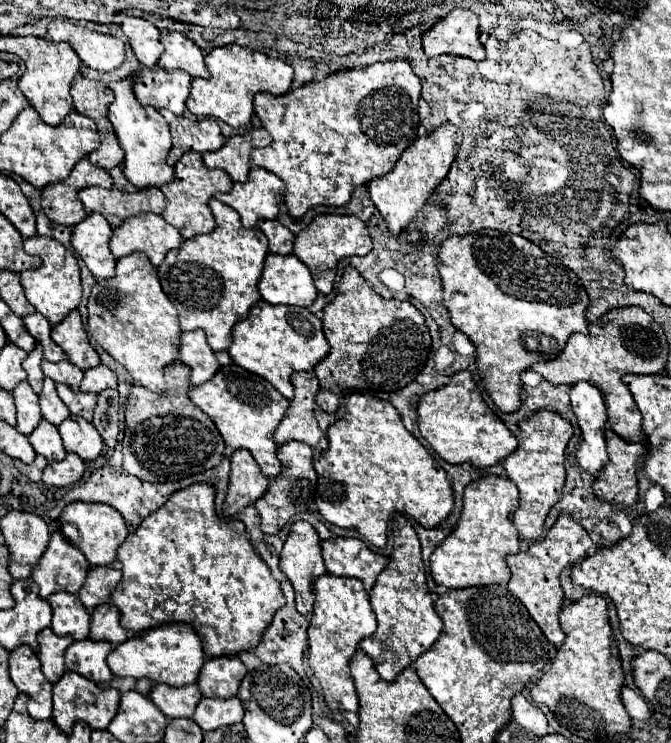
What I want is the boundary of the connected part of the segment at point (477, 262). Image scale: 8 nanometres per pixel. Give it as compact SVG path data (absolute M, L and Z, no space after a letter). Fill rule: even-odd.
M480 230L466 236L450 236L440 246L436 268L442 278L442 298L448 308L450 322L476 346L476 366L484 380L484 390L502 412L516 412L520 408L522 370L528 370L534 362L558 356L574 332L588 332L584 312L590 300L578 276L520 234Z

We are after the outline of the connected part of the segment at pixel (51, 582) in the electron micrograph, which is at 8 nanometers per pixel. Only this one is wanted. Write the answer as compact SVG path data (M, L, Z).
M54 532L48 548L32 570L32 580L40 586L42 598L48 598L58 590L78 594L88 570L90 564L86 556L72 542L68 542L62 532Z

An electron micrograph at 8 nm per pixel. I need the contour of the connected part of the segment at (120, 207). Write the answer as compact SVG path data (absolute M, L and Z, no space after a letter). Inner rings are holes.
M82 188L78 192L78 198L88 212L100 212L110 222L110 226L118 226L122 220L138 216L142 212L160 214L166 206L166 196L160 188L146 188L132 194L118 188Z

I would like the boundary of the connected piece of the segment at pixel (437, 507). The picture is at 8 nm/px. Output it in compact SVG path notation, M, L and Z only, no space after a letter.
M352 392L344 398L344 416L328 432L328 450L314 460L318 474L316 504L326 522L354 528L364 540L382 548L392 514L416 518L424 528L436 528L454 508L452 484L428 450L404 428L390 402Z

